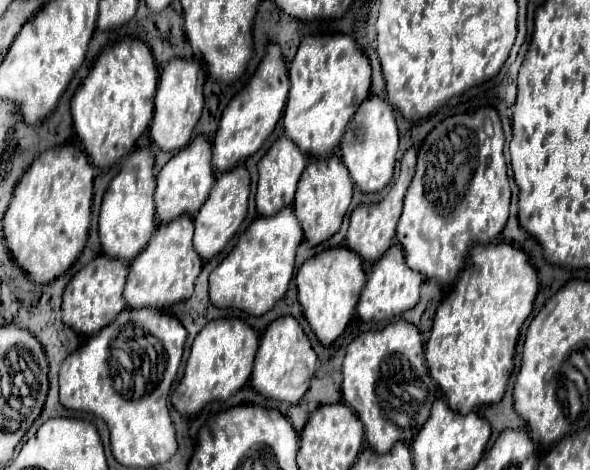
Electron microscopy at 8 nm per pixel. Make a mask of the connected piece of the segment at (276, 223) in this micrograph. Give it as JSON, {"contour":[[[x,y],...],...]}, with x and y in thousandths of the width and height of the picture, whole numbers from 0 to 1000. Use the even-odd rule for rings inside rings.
{"contour":[[[480,440],[466,462],[439,462],[405,504],[395,534],[354,585],[354,636],[364,653],[395,653],[429,674],[442,674],[486,623],[500,577],[500,534],[514,513],[514,491],[493,440]]]}

